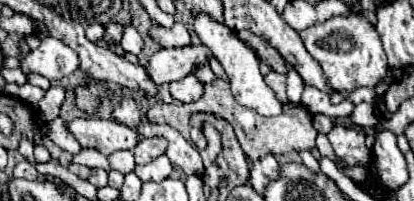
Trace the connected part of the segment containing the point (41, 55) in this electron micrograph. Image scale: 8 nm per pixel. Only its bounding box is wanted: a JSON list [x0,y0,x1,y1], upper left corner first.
[24,37,78,79]

